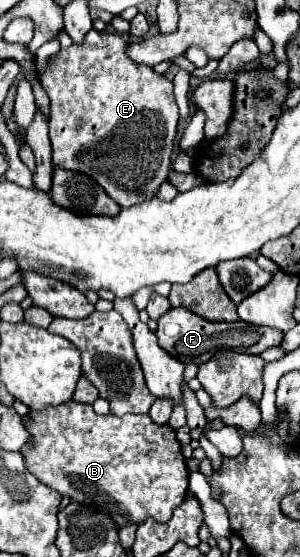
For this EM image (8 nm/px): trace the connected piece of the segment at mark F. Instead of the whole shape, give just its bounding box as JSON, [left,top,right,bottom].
[158,308,284,364]

